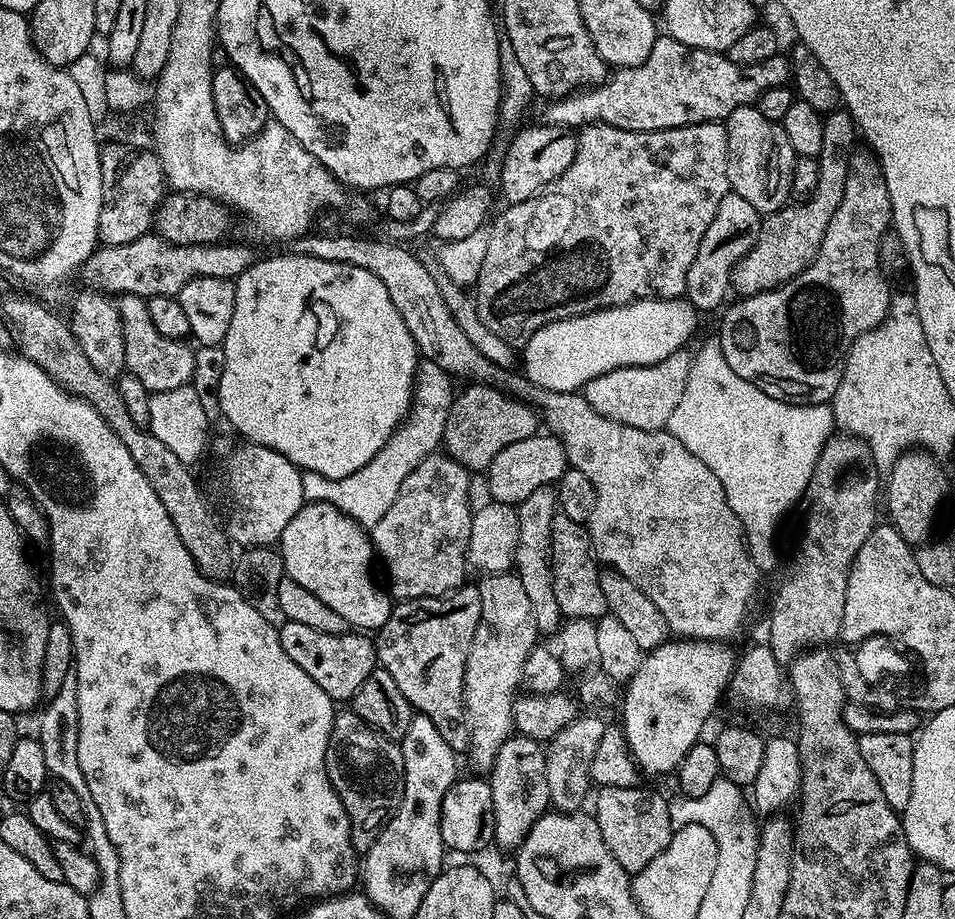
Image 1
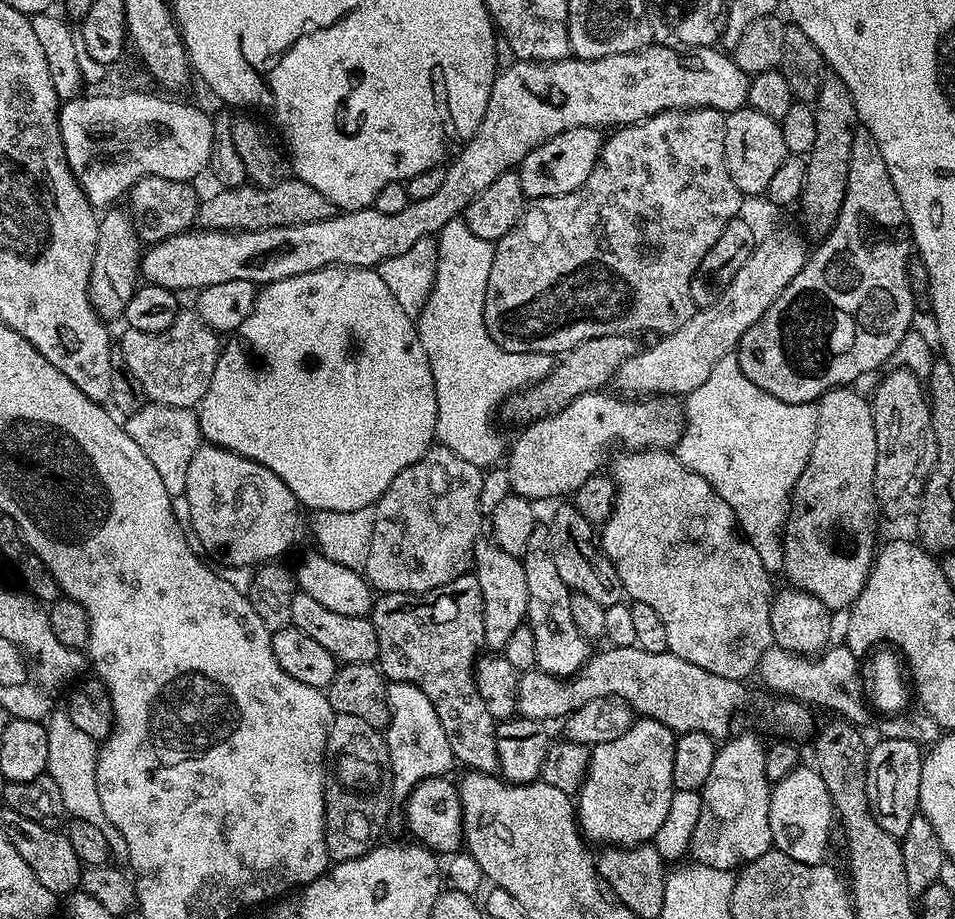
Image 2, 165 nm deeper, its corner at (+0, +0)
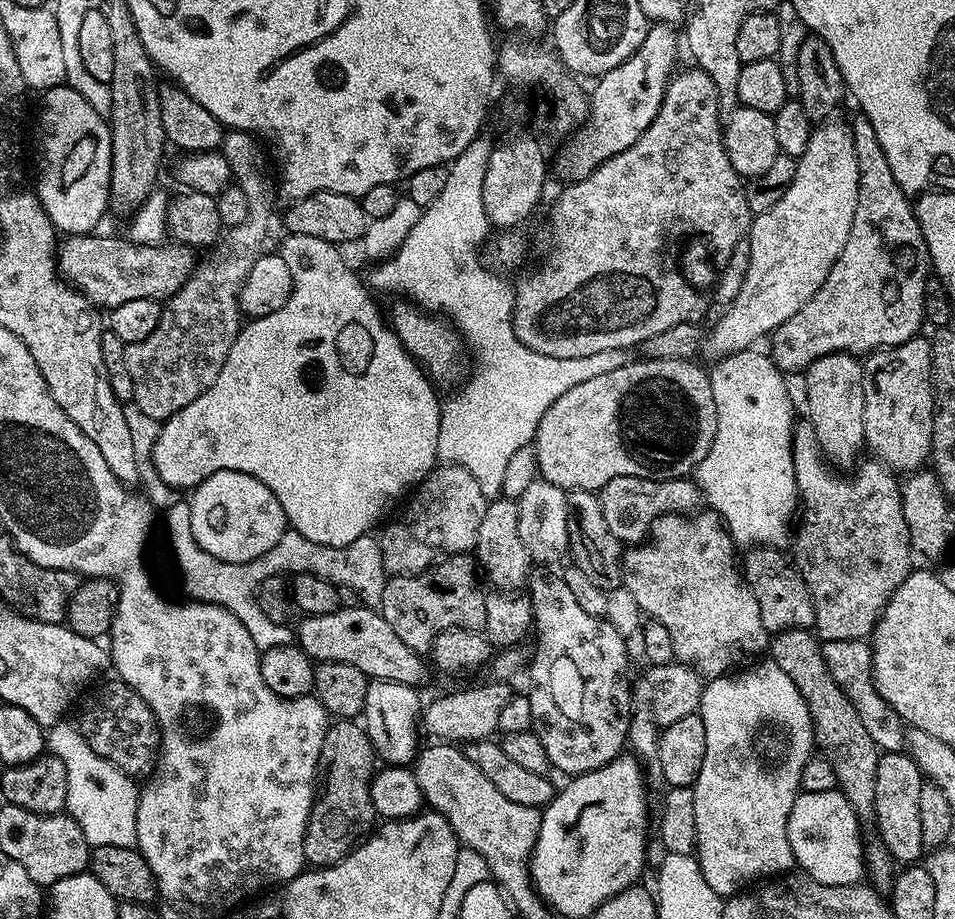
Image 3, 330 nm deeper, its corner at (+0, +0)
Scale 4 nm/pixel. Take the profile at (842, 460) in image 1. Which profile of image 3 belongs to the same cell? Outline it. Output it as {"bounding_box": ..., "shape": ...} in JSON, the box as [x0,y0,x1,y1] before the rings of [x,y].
{"bounding_box":[802,352,866,470],"shape":[[[850,352],[826,354],[806,369],[802,379],[804,379],[804,392],[808,395],[806,420],[816,431],[816,443],[824,453],[825,461],[840,470],[851,469],[861,459],[860,451],[865,451],[866,448],[863,363]]]}

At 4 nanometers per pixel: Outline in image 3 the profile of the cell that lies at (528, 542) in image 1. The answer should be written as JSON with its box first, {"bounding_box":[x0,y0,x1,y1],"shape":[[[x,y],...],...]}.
{"bounding_box":[526,575,634,777],"shape":[[[533,575],[530,580],[530,599],[532,602],[532,623],[534,625],[534,640],[536,636],[536,657],[531,657],[530,668],[532,664],[532,689],[526,692],[528,701],[530,702],[530,710],[532,711],[532,728],[536,737],[542,742],[542,750],[546,754],[549,765],[553,769],[556,768],[560,772],[565,772],[565,777],[581,776],[590,770],[598,770],[602,766],[610,763],[615,756],[621,755],[625,751],[628,742],[628,727],[630,726],[630,718],[634,701],[632,701],[632,688],[628,685],[628,644],[629,641],[622,635],[618,634],[618,630],[614,630],[614,626],[608,620],[603,618],[597,619],[595,616],[586,614],[586,610],[582,610],[582,606],[578,606],[578,602],[574,599],[570,586],[566,586],[563,575],[556,576],[536,576]]]}

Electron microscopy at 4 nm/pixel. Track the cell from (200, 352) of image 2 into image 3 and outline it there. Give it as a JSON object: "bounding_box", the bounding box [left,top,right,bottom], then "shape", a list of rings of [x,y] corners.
{"bounding_box":[124,250,254,422],"shape":[[[216,250],[212,254],[163,305],[154,334],[124,349],[126,370],[134,381],[132,400],[144,415],[159,422],[178,414],[182,406],[190,406],[216,381],[242,327],[240,287],[254,266],[252,252]]]}

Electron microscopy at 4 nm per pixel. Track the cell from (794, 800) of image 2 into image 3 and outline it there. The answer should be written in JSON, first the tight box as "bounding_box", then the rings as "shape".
{"bounding_box":[788,788,866,886],"shape":[[[836,788],[817,792],[801,791],[790,810],[788,837],[792,859],[798,868],[800,864],[799,871],[803,875],[826,886],[858,884],[865,879],[866,844],[860,841],[860,820],[856,816],[859,816],[857,809],[852,808]]]}

